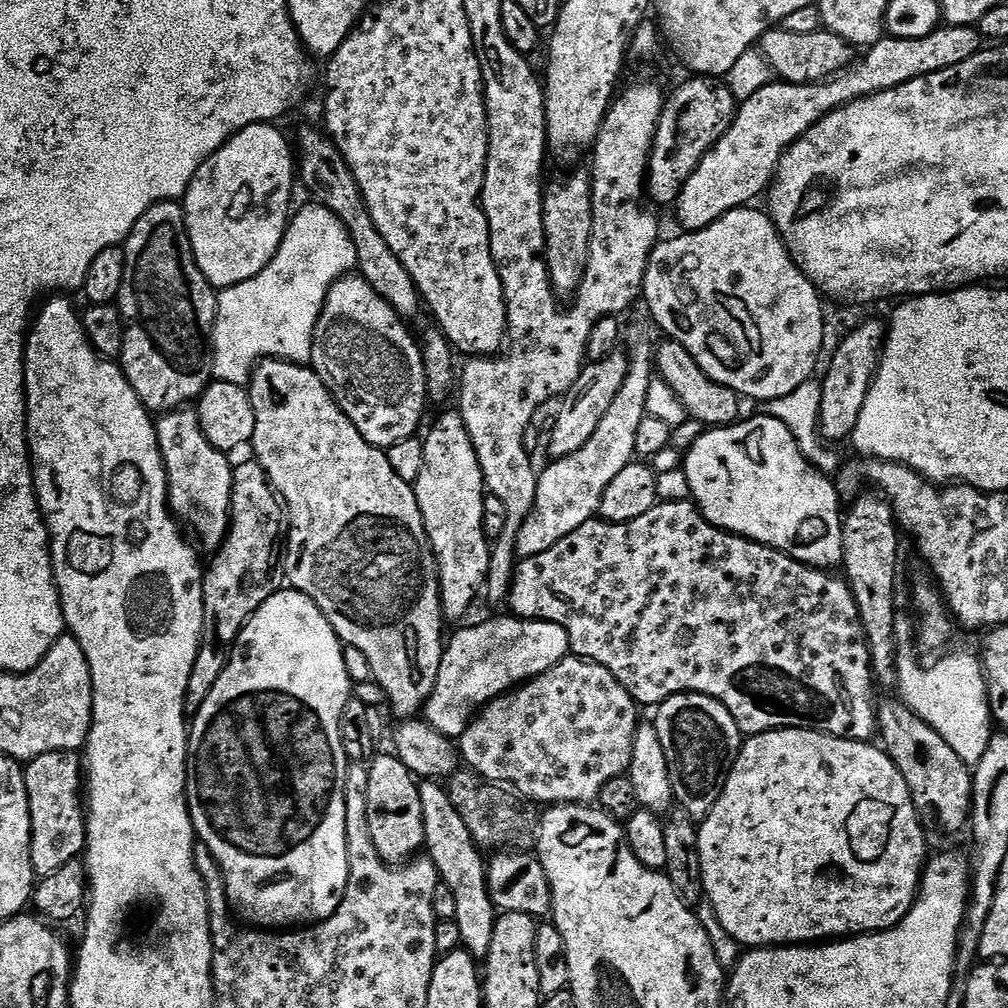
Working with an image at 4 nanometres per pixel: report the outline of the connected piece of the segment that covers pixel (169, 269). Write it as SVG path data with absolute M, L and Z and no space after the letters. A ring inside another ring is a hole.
M165 202L154 205L156 212L150 209L146 214L142 214L140 221L134 226L134 230L124 241L122 247L126 258L126 274L122 282L118 307L124 319L124 345L118 357L118 363L123 368L130 386L134 386L134 394L143 402L145 408L153 414L163 414L179 409L181 406L188 406L191 402L199 401L203 396L205 388L213 383L214 373L212 371L212 358L214 349L212 347L212 329L216 326L216 302L218 299L217 289L212 287L212 283L204 277L198 262L194 258L194 250L190 246L190 234L186 230L184 221L184 210L179 203Z

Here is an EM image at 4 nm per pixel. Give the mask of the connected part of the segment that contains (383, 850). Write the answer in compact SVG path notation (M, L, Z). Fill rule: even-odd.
M394 754L377 755L368 768L367 822L371 842L385 863L400 866L423 847L425 826L420 787L409 768Z

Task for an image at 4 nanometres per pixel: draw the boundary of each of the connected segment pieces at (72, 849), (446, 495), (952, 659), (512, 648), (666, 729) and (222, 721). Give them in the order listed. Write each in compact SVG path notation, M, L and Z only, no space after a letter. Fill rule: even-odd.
M51 752L27 761L24 781L32 819L32 871L43 878L54 874L54 870L62 870L86 848L81 757L74 752Z
M457 411L442 415L423 441L424 461L414 485L416 497L440 573L440 607L447 619L460 620L471 610L476 595L481 595L491 560L490 540L483 532L483 472L464 419Z
M904 614L897 615L896 617L896 664L897 664L897 678L899 680L898 685L898 692L899 695L902 697L902 700L905 704L908 705L908 708L913 712L914 715L917 715L918 718L924 720L926 723L929 724L930 727L933 728L934 731L937 731L938 734L942 736L950 744L951 750L954 750L955 754L958 754L959 758L964 762L966 765L974 766L980 759L982 758L982 754L986 754L986 746L988 745L988 737L990 735L990 729L988 729L988 724L990 725L990 709L988 707L988 681L984 678L984 665L981 663L979 659L976 660L974 657L971 656L968 652L952 652L949 651L947 654L949 656L944 656L941 658L937 664L932 664L929 668L923 668L920 665L920 660L916 657L917 649L914 647L914 624L907 620L904 617Z
M507 615L501 620L464 628L453 634L452 641L447 641L436 685L422 709L423 719L443 736L458 738L484 705L558 666L569 655L568 635L562 626Z
M680 692L671 696L655 712L658 742L662 742L662 751L666 754L675 803L685 808L693 820L703 821L718 802L738 758L742 743L741 730L724 704L697 692Z
M278 590L270 598L266 598L266 602L262 602L260 609L252 616L247 617L243 621L244 629L240 632L240 637L234 640L234 647L230 652L230 659L226 670L222 670L222 678L218 678L218 682L214 682L214 690L210 690L206 702L202 702L202 706L194 713L190 720L190 731L188 734L188 813L192 819L192 824L196 828L196 835L199 843L212 851L212 855L216 858L216 863L222 873L222 888L226 893L229 905L240 907L240 912L249 920L247 923L252 926L263 926L268 930L292 930L297 926L311 926L319 924L321 920L330 918L338 910L338 906L344 901L344 891L348 888L348 858L347 858L347 808L346 794L344 788L347 786L347 774L350 761L347 754L344 753L342 746L342 734L340 733L340 719L346 710L348 701L353 699L361 700L363 704L375 706L379 700L382 700L380 685L375 682L357 683L354 688L353 680L346 670L346 662L344 661L344 647L336 631L330 626L330 622L322 614L319 606L306 594L295 590Z

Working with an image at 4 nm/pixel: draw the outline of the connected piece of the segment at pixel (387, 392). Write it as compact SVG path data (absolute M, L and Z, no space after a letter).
M349 274L336 280L324 303L312 339L310 367L319 374L332 392L341 410L375 448L390 449L398 442L417 435L416 427L424 416L428 400L428 383L424 373L424 353L421 345L408 333L405 321L384 301L359 274Z

